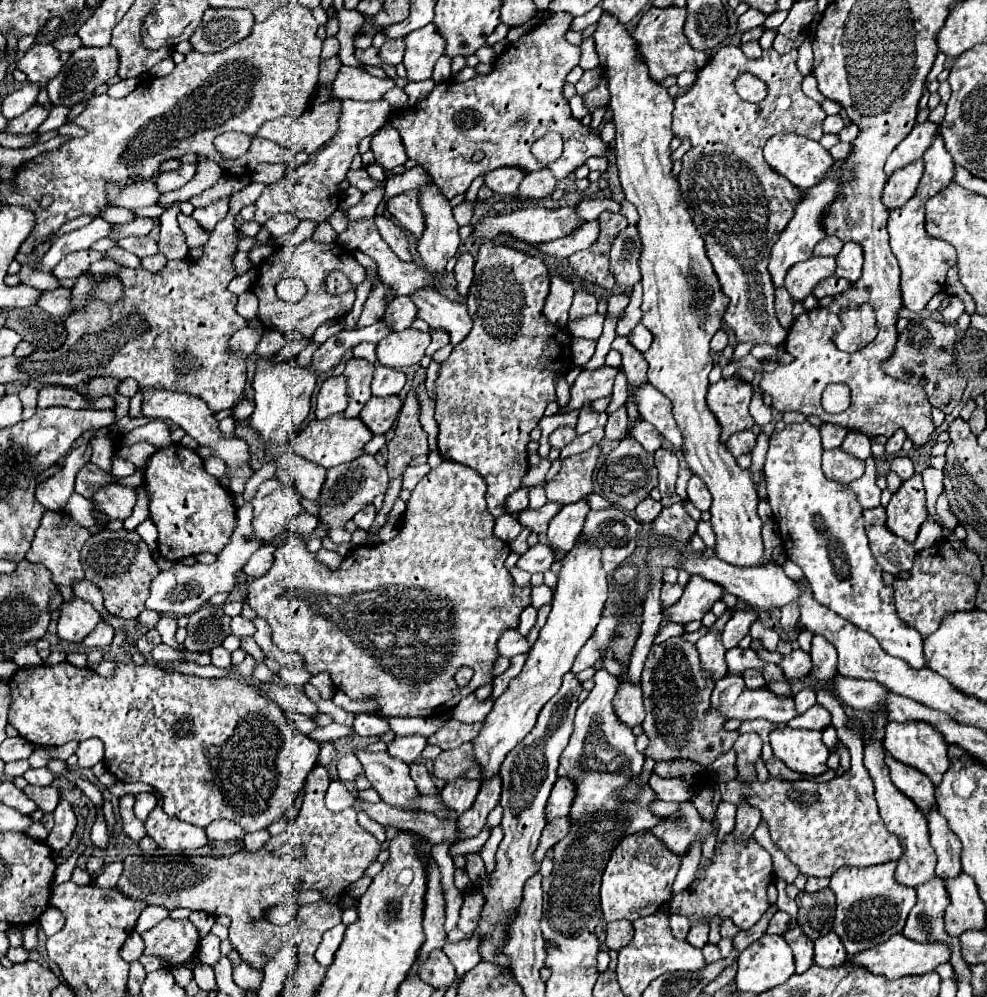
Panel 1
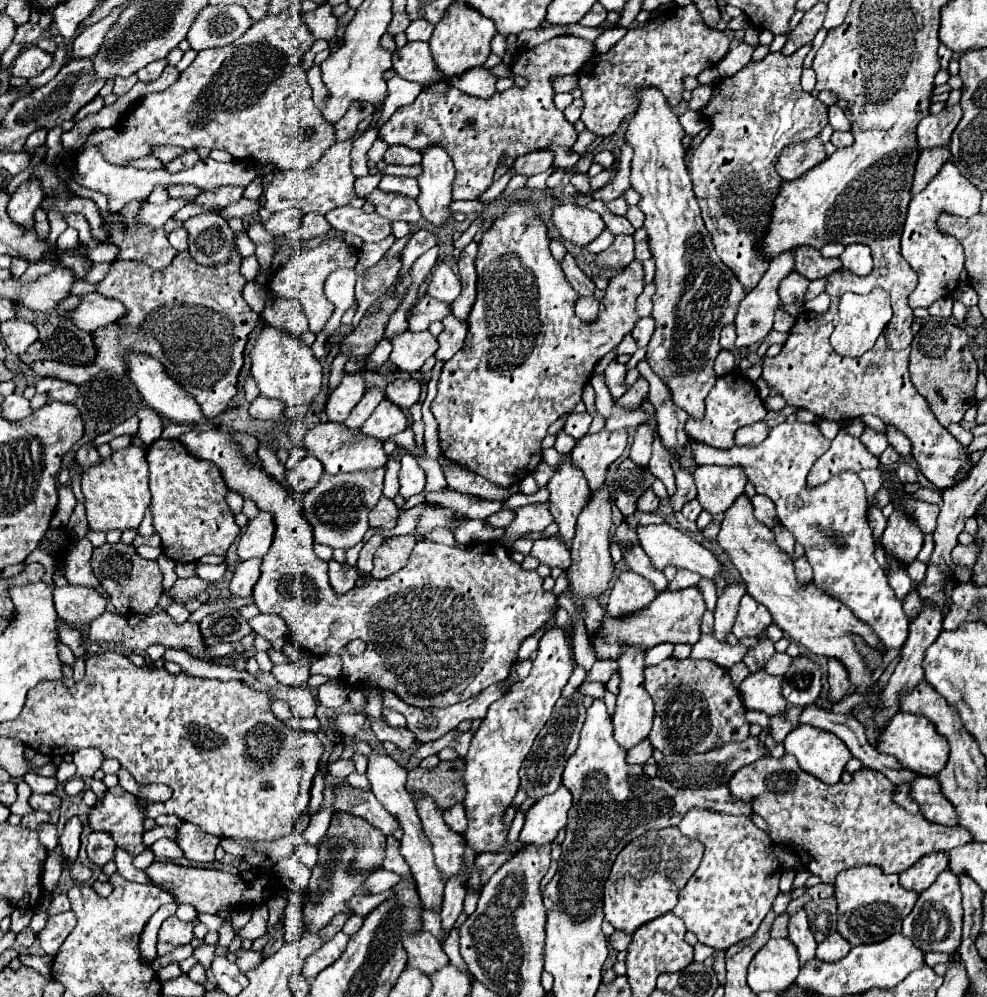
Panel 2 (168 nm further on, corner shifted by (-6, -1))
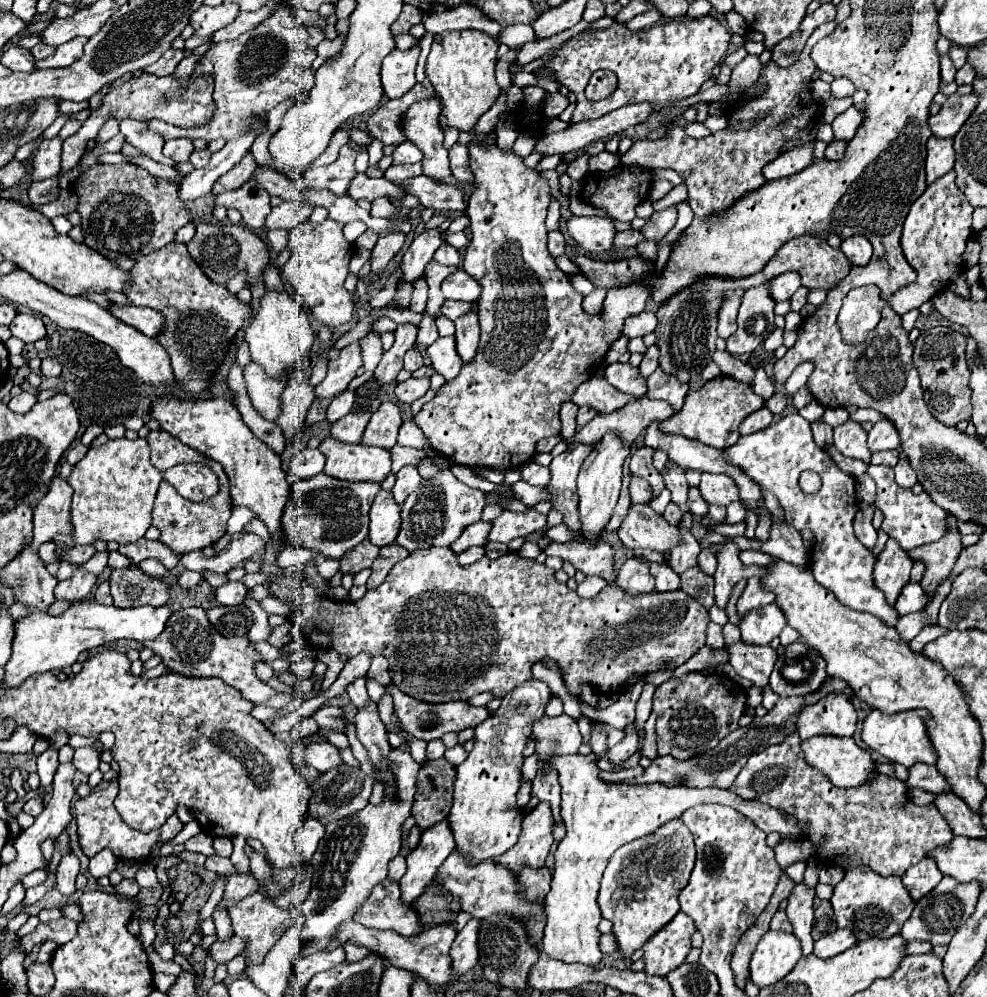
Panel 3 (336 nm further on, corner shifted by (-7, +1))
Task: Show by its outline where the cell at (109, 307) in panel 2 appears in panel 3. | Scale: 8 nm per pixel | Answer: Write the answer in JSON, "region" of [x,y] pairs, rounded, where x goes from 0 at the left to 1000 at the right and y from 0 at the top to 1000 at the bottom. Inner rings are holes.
{"region":[[[111,304],[107,308],[107,312],[118,316],[122,322],[134,326],[136,330],[140,330],[142,334],[146,334],[150,338],[158,338],[164,332],[164,328],[166,328],[166,318],[160,312],[152,310],[152,308]]]}

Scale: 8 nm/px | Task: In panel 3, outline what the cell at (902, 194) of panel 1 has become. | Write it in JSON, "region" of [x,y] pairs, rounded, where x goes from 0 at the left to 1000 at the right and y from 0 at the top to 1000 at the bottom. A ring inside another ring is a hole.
{"region":[[[940,139],[940,157],[938,157],[938,182],[946,184],[950,178],[958,176],[967,168],[967,149],[965,139]]]}

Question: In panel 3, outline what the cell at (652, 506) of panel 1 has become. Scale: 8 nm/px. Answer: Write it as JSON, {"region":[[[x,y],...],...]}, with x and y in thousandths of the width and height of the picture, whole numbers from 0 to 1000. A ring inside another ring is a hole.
{"region":[[[640,478],[638,498],[640,498],[640,505],[657,505],[661,501],[661,490],[659,490],[657,482],[652,482],[648,478]]]}

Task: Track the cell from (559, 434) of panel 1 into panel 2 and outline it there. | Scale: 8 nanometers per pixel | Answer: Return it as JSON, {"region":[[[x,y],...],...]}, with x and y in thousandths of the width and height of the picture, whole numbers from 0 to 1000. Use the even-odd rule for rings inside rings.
{"region":[[[595,412],[593,414],[579,414],[572,422],[570,432],[583,440],[589,440],[597,432],[597,426],[599,426],[599,416]]]}

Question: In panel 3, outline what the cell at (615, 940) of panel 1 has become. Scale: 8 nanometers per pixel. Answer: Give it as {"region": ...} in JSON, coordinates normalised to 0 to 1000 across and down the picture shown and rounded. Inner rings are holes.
{"region":[[[614,936],[614,938],[610,938],[610,940],[608,940],[608,952],[610,952],[614,958],[616,958],[616,956],[626,954],[626,946],[624,946],[622,936]]]}

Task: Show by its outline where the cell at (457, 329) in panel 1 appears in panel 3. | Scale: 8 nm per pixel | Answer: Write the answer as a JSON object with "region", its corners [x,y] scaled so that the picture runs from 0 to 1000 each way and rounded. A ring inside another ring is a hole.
{"region":[[[444,338],[434,350],[432,350],[434,358],[438,360],[440,370],[452,380],[460,380],[468,368],[466,356],[462,354],[462,342],[460,338]]]}

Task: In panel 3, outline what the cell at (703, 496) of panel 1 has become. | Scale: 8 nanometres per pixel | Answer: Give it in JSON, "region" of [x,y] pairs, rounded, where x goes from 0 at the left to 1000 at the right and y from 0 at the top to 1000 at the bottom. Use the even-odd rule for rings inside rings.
{"region":[[[711,474],[711,482],[707,486],[711,501],[717,507],[740,507],[744,503],[750,503],[750,490],[746,490],[746,484],[742,478],[734,474]]]}

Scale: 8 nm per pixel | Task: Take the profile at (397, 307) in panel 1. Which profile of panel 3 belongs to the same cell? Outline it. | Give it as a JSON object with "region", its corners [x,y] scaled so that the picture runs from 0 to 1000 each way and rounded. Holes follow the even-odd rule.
{"region":[[[450,302],[446,312],[448,312],[450,318],[460,322],[460,320],[466,318],[466,314],[474,314],[474,310],[478,310],[478,306],[472,304],[472,302]]]}

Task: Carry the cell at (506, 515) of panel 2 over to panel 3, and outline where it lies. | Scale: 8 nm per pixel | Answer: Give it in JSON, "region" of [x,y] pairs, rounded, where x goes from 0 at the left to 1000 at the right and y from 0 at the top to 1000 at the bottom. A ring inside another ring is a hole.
{"region":[[[484,523],[480,527],[476,527],[470,537],[466,537],[464,543],[458,545],[458,553],[460,555],[466,555],[478,547],[486,547],[486,549],[492,549],[494,545],[494,531],[498,529],[498,523]]]}

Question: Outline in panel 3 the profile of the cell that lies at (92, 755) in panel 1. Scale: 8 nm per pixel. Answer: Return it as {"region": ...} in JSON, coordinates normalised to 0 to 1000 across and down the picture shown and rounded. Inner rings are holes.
{"region":[[[91,749],[77,751],[77,755],[75,755],[75,767],[77,767],[79,773],[91,777],[93,773],[99,771],[99,767],[101,767],[101,757],[99,757],[95,751],[91,751]]]}

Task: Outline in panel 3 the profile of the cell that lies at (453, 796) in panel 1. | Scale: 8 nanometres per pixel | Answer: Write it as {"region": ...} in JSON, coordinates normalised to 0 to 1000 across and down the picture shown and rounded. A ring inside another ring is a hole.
{"region":[[[446,823],[446,827],[438,827],[438,831],[430,834],[426,848],[411,858],[413,872],[405,882],[409,906],[417,906],[426,900],[426,896],[430,896],[430,892],[438,886],[442,872],[460,854],[460,850],[462,846],[458,844],[454,823]]]}

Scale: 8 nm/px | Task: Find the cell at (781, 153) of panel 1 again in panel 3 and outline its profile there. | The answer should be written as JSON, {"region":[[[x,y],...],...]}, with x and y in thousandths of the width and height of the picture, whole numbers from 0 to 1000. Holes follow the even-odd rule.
{"region":[[[825,139],[817,141],[813,145],[806,145],[798,149],[796,153],[790,153],[780,165],[772,170],[772,176],[782,182],[782,180],[792,180],[804,174],[811,174],[815,168],[819,168],[825,161]]]}

